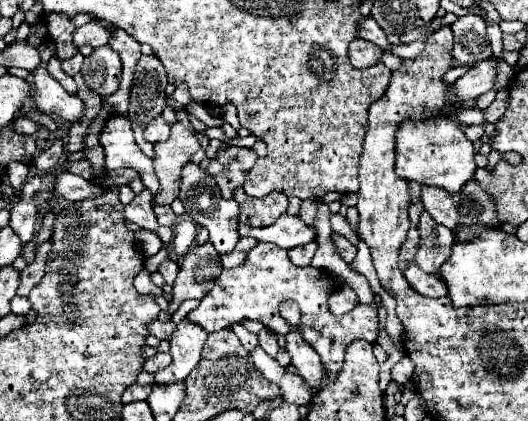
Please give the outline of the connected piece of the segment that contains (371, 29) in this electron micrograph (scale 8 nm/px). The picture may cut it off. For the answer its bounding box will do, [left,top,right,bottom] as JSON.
[358,19,392,53]

